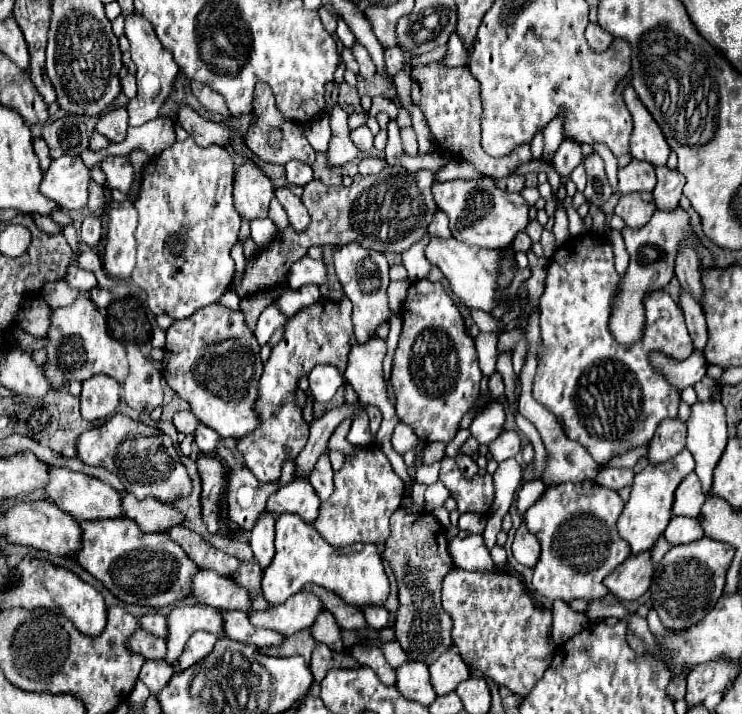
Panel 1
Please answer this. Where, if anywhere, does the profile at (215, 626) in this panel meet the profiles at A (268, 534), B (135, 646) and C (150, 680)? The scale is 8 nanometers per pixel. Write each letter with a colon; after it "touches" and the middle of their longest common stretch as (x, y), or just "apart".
A: apart
B: touches (166, 648)
C: touches (168, 663)

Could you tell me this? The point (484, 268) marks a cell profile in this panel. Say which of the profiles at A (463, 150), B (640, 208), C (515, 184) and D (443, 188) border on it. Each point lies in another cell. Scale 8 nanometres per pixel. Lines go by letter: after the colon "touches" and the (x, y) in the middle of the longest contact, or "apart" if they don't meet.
A: apart
B: apart
C: apart
D: touches (473, 244)

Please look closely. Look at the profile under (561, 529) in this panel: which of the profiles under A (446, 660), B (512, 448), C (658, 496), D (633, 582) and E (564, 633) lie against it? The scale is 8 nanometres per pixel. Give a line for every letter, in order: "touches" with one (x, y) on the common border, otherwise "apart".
A: apart
B: apart
C: touches (618, 531)
D: touches (612, 571)
E: touches (560, 599)

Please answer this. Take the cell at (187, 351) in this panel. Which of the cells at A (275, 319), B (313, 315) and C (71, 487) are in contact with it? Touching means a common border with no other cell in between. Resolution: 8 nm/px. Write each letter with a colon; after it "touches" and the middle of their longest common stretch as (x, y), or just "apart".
A: touches (256, 339)
B: touches (254, 405)
C: apart

